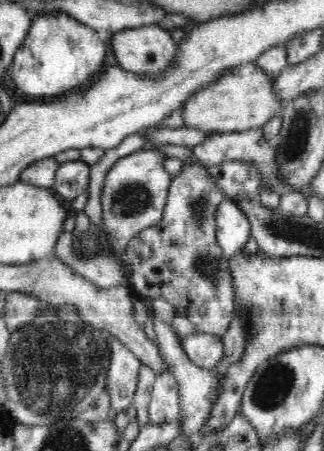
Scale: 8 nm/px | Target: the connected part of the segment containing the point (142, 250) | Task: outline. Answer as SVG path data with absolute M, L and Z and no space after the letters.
M182 162L182 165L178 174L171 175L165 216L158 225L133 237L119 263L124 265L128 285L140 295L146 295L146 299L162 297L175 307L175 315L190 317L198 331L222 340L236 311L228 258L217 241L215 210L224 199L232 199L213 187L207 177L209 167L204 162Z

